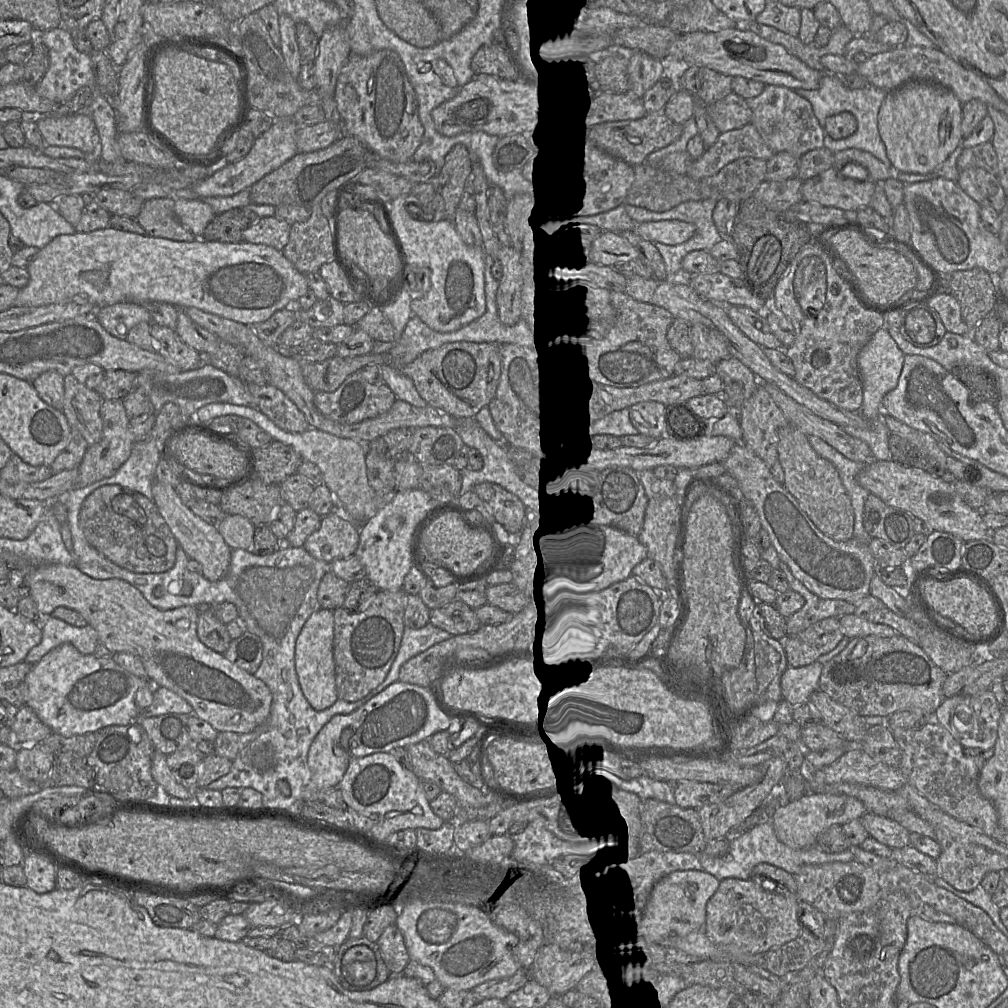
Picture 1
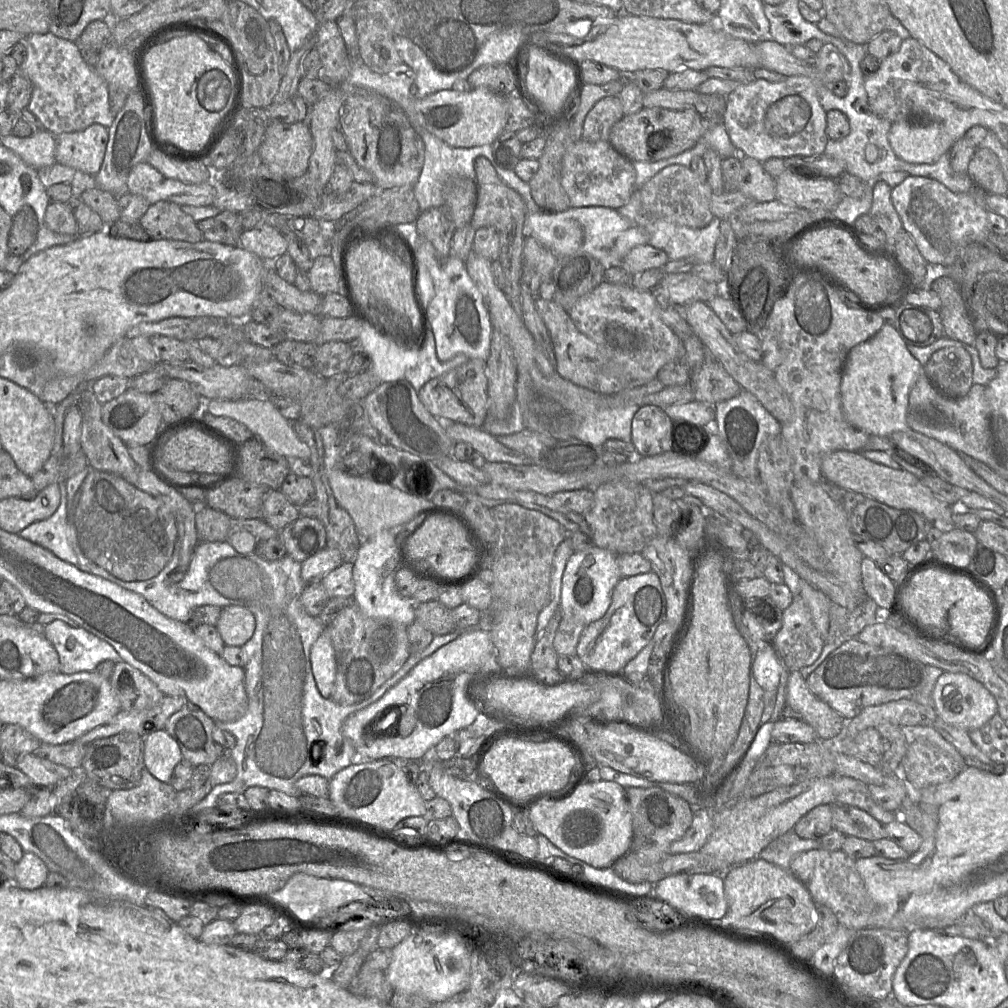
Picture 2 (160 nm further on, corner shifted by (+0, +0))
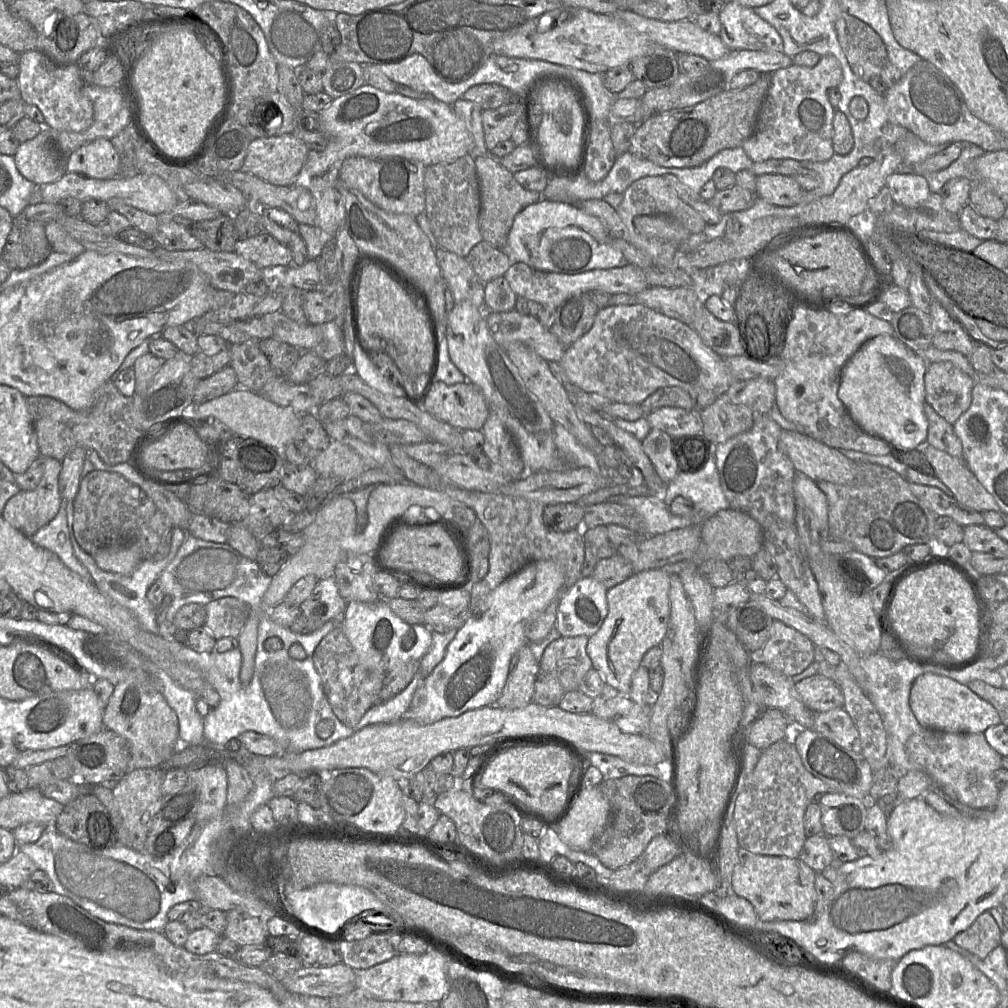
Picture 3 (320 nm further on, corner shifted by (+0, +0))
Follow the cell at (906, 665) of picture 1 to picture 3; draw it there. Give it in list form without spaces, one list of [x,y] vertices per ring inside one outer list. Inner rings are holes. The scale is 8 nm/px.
[[[815,674],[795,684],[796,695],[814,713],[826,712],[844,706],[840,687],[831,679]]]

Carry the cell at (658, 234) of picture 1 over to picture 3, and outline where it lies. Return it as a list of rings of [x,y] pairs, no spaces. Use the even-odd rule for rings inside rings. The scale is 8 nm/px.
[[[541,199],[537,203],[525,207],[515,216],[512,227],[508,234],[506,246],[502,250],[505,251],[511,263],[523,262],[528,266],[530,266],[531,268],[554,273],[579,274],[595,269],[612,269],[617,267],[623,267],[626,264],[628,264],[623,254],[618,249],[614,248],[611,245],[609,234],[597,217],[587,214],[584,210],[580,209],[576,204],[550,201],[547,199]]]

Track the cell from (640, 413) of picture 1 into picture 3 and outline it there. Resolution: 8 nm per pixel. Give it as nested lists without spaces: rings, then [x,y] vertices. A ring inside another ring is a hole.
[[[651,428],[642,440],[644,452],[650,458],[662,482],[669,484],[679,472],[678,462],[672,448],[673,438],[667,433]]]

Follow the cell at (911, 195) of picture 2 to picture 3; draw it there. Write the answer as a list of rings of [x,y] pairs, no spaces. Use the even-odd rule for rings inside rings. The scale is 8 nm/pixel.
[[[895,173],[886,185],[896,205],[916,208],[931,195],[925,176],[908,173]]]

